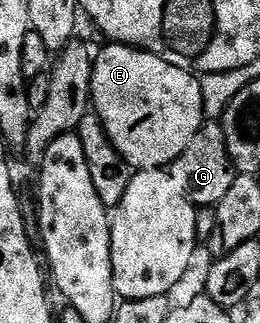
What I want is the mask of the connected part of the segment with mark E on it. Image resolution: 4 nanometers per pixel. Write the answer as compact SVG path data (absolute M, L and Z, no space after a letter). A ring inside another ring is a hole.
M108 43L105 46L100 54L99 52L95 54L93 60L91 108L94 110L95 116L99 117L101 123L106 127L106 135L111 139L113 147L120 152L122 159L126 159L126 163L132 166L133 170L163 169L171 166L172 162L178 159L178 155L182 155L182 151L186 151L186 147L190 147L190 139L194 139L194 135L198 135L201 125L205 124L206 121L200 77L185 66L174 64L168 60L167 56L153 53L147 49L138 49L135 45Z

